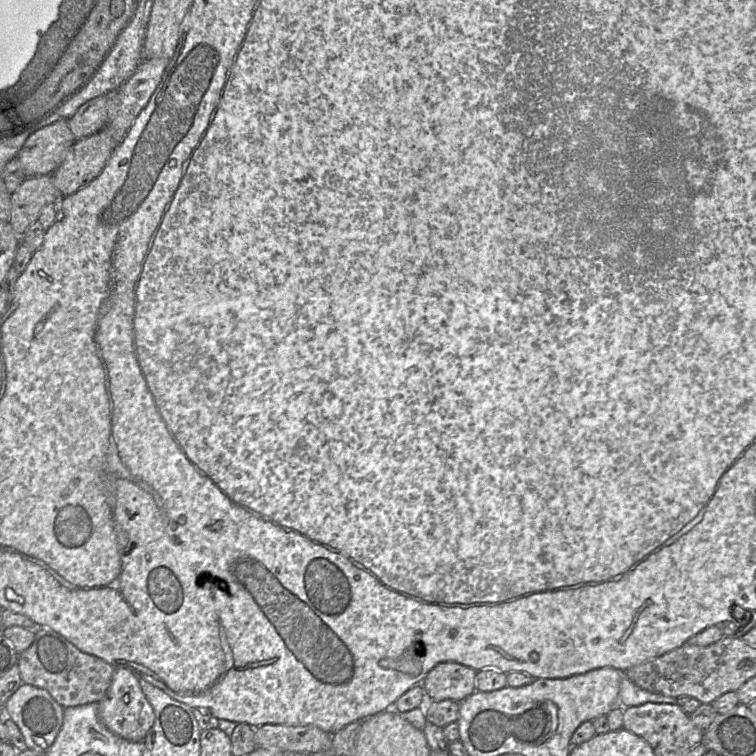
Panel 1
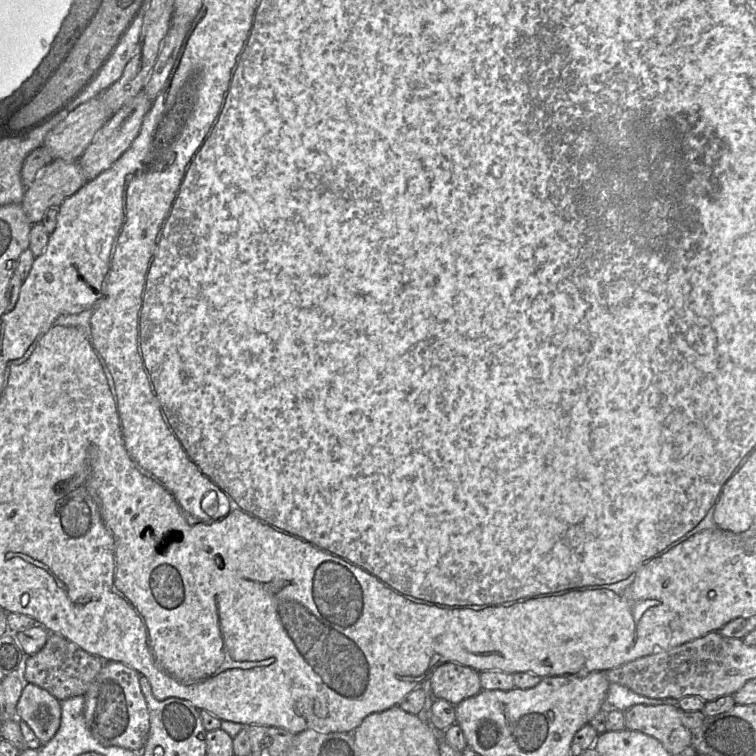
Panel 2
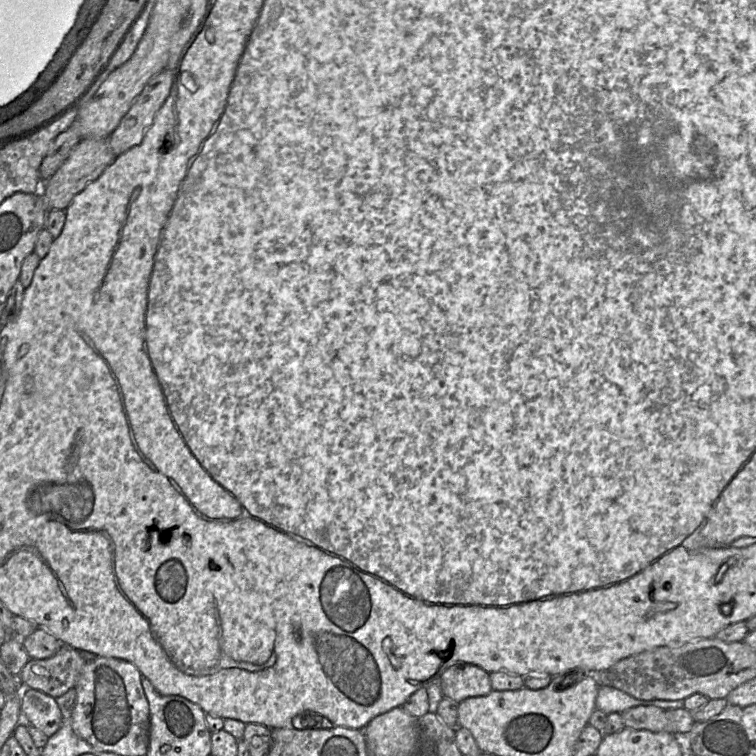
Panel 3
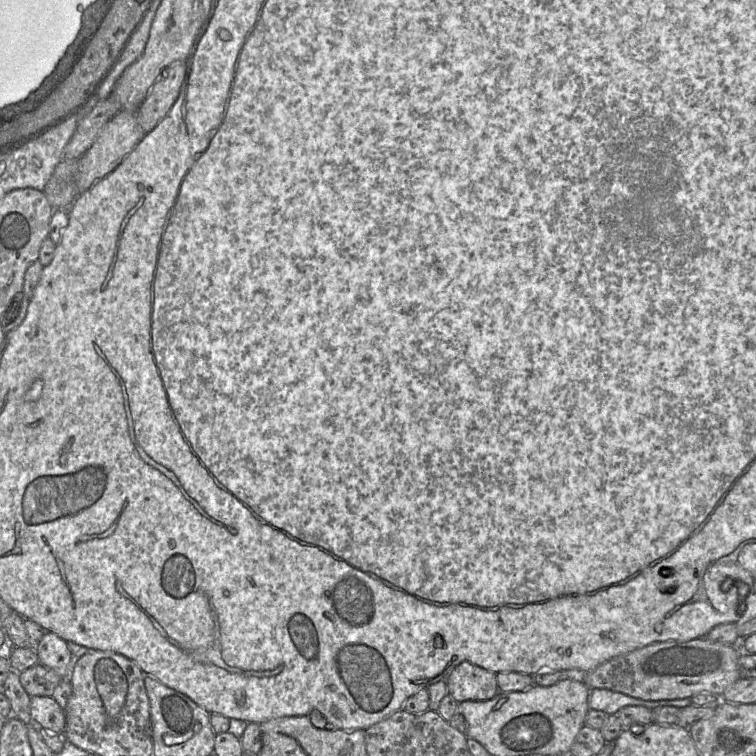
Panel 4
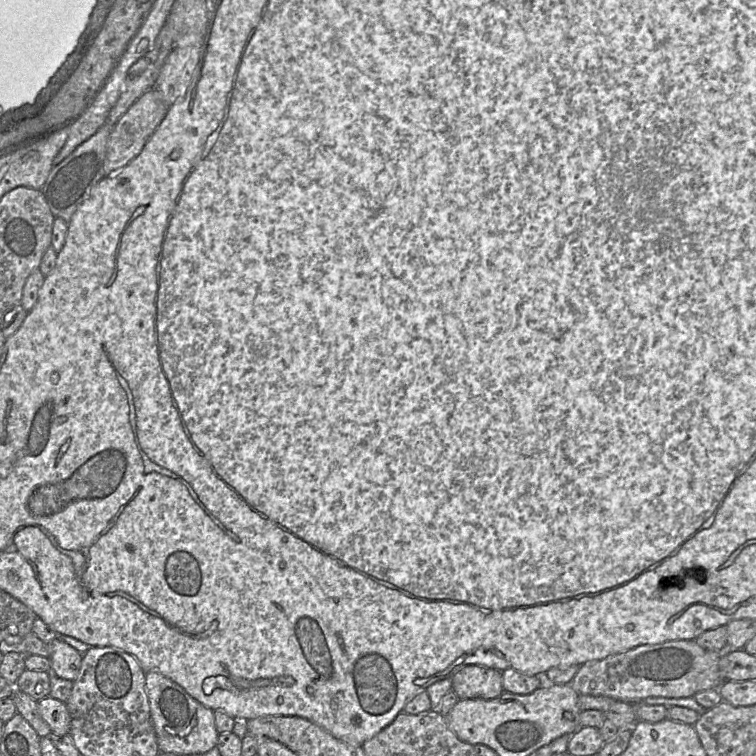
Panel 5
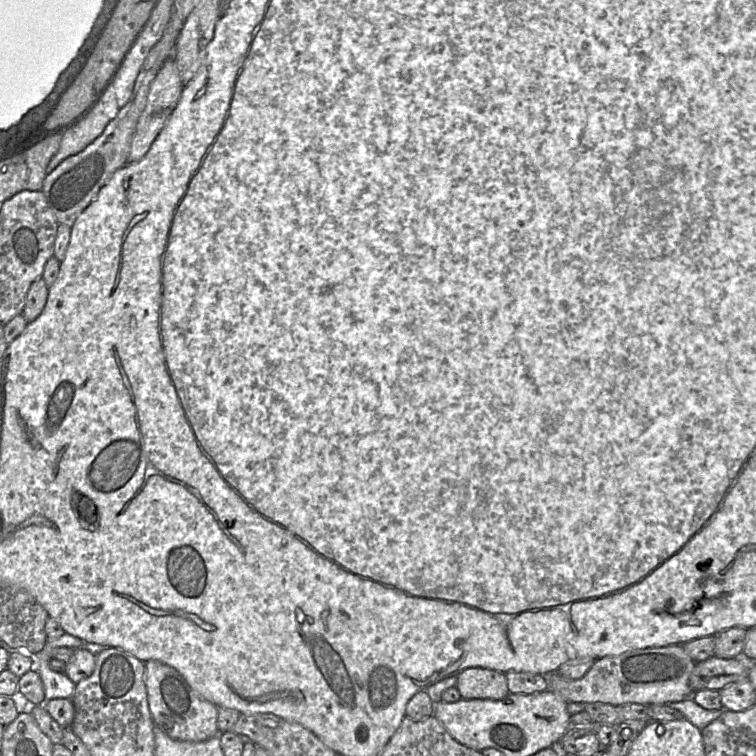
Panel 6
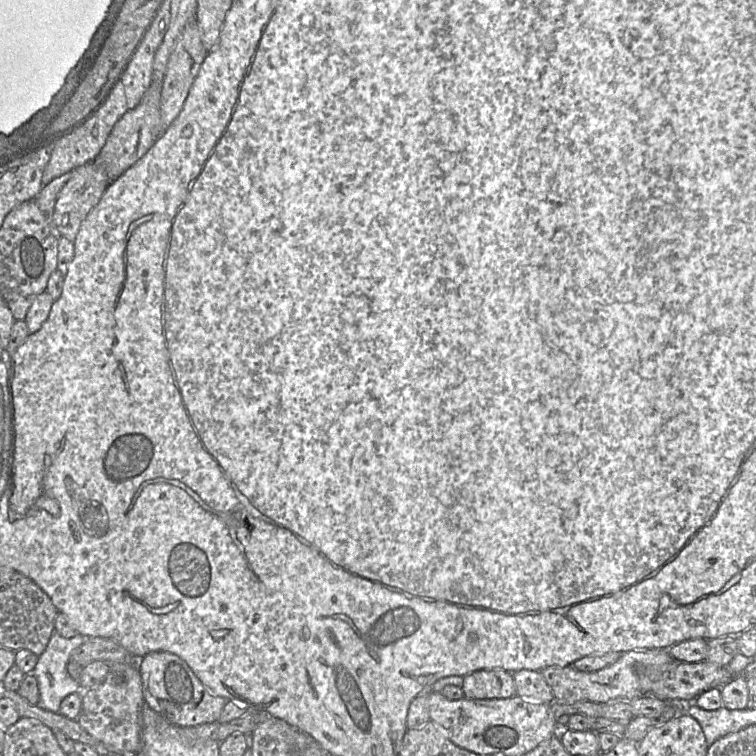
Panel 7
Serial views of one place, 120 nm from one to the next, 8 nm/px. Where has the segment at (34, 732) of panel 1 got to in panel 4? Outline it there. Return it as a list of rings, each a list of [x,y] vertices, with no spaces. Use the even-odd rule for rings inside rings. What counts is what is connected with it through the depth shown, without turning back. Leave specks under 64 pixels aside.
[[[30,696],[33,723],[53,734],[63,734],[66,727],[64,710],[52,696]]]

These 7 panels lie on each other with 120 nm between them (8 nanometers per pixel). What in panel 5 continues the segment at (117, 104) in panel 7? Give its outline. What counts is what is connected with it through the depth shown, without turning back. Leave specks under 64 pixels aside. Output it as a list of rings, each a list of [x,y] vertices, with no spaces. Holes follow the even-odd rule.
[[[102,93],[87,113],[69,128],[69,136],[64,147],[54,158],[54,166],[66,159],[78,146],[91,138],[106,123],[113,106],[107,100],[106,94]]]

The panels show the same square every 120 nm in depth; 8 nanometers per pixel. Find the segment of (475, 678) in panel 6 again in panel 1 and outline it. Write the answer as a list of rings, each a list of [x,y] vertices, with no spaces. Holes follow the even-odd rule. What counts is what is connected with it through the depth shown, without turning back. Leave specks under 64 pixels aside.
[[[443,662],[430,670],[422,688],[430,701],[452,700],[461,703],[475,689],[477,671],[455,662]]]

